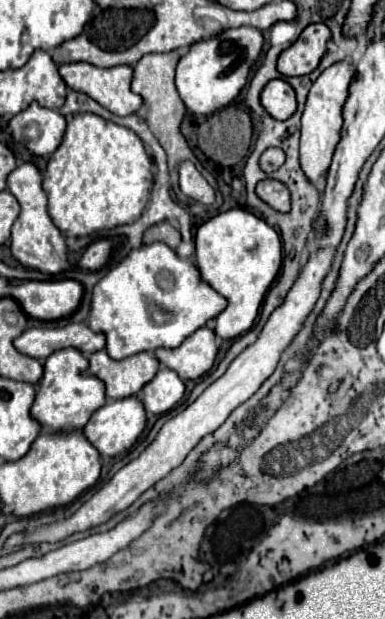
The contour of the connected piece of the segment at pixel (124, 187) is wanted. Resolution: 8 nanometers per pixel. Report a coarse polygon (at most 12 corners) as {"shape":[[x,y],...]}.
{"shape":[[75,114],[43,188],[63,236],[133,224],[141,138]]}

